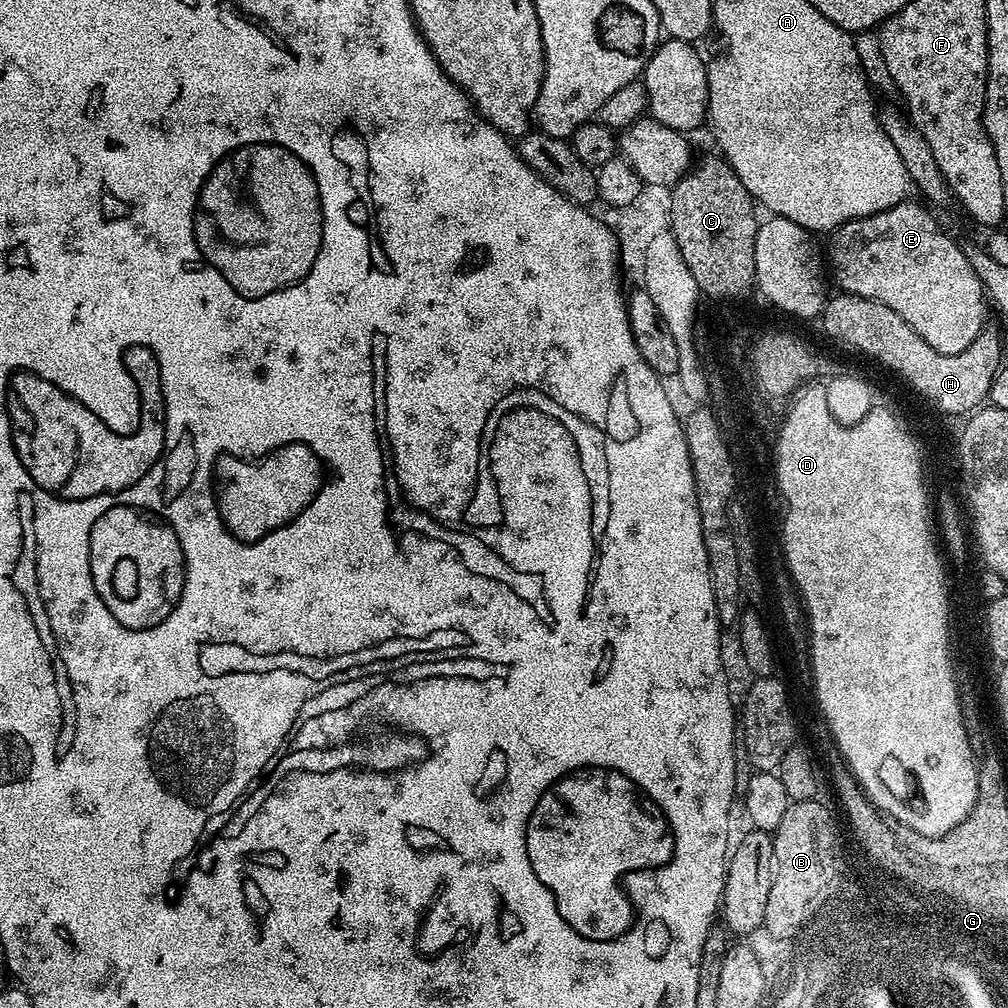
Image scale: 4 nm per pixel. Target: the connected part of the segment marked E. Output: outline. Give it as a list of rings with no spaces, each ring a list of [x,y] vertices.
[[[903,200],[898,206],[835,229],[828,252],[826,248],[830,276],[836,279],[841,293],[861,296],[894,310],[938,354],[962,354],[986,327],[985,288],[966,262],[963,247],[940,229],[923,203],[914,201]]]

